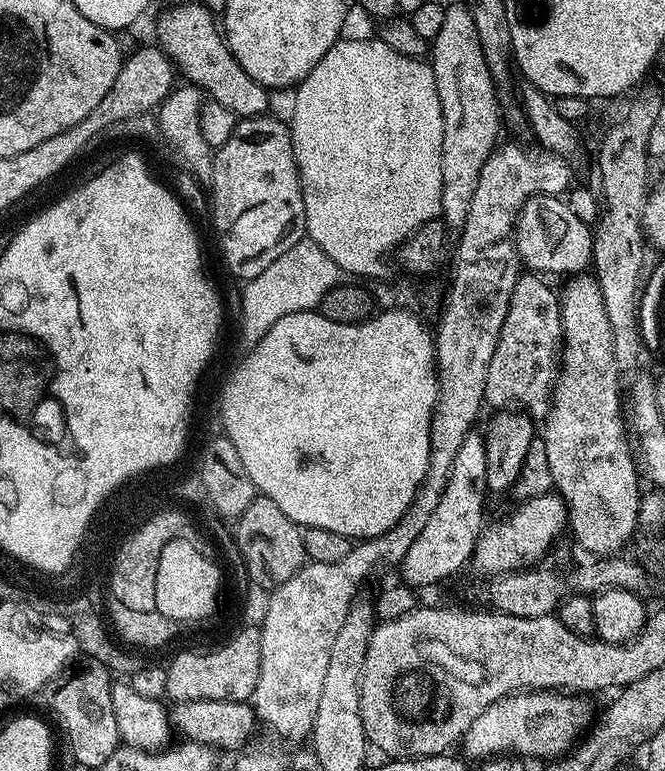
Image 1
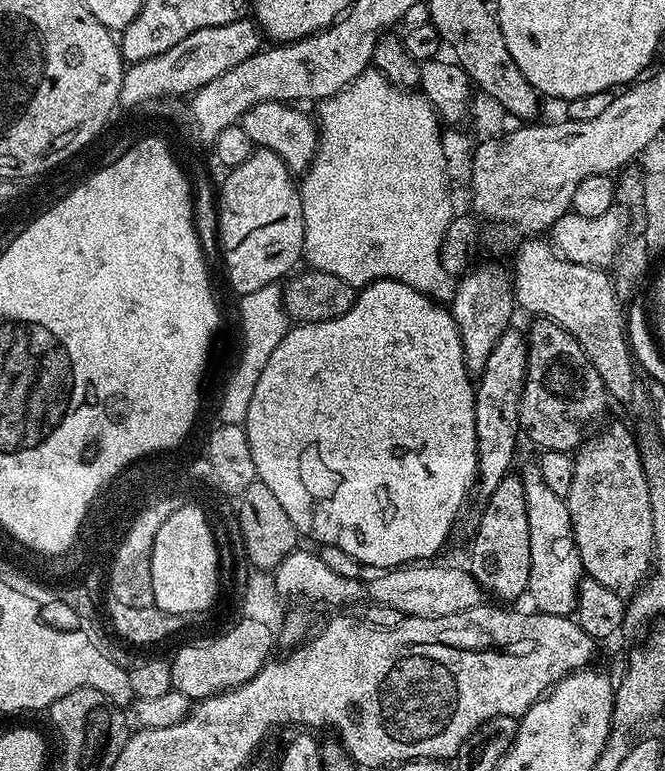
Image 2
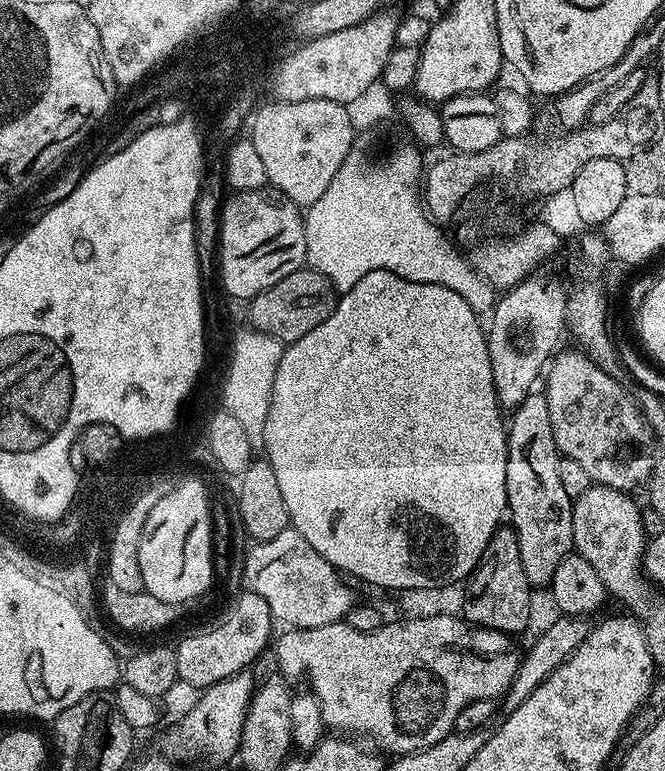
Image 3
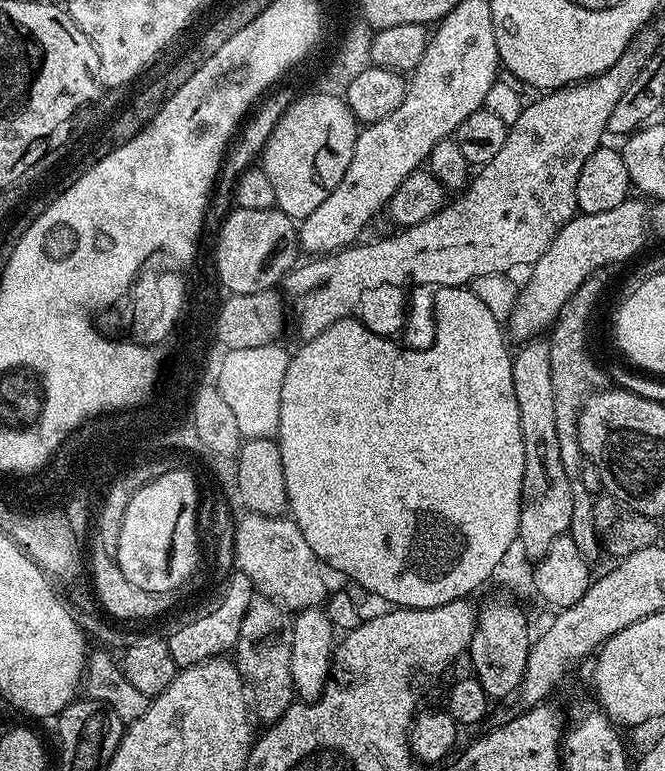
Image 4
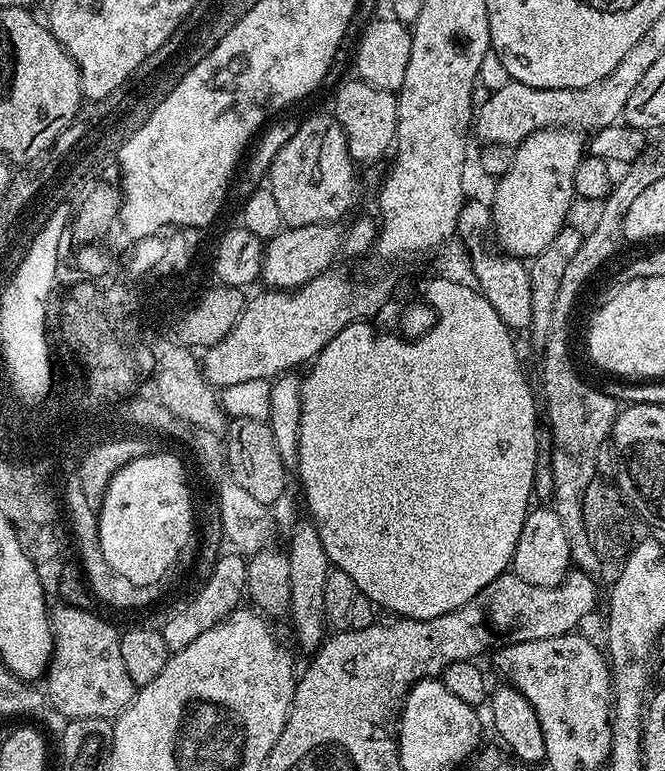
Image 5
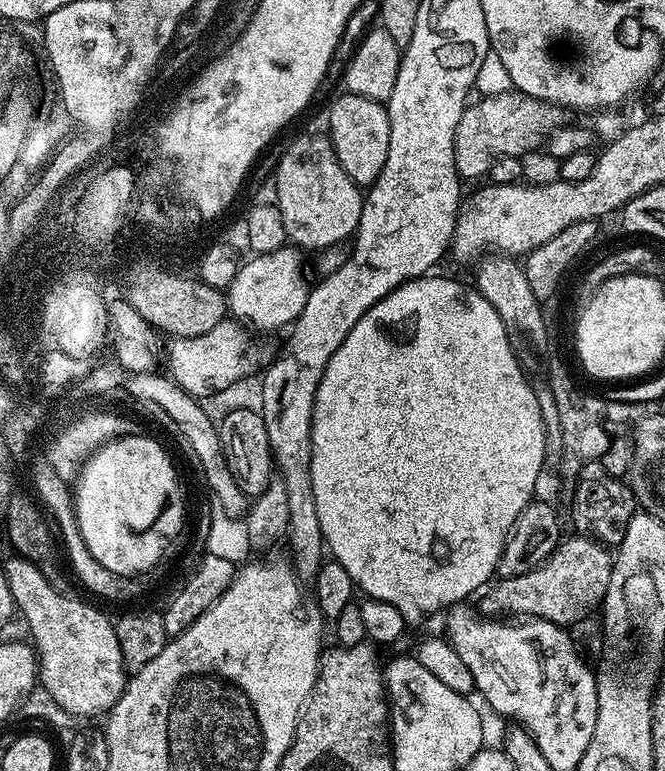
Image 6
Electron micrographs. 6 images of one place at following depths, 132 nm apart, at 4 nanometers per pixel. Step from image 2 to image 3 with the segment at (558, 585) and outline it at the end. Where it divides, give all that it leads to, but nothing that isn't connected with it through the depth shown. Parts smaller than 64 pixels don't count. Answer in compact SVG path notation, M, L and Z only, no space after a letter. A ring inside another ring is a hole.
M533 390L529 392L528 397L514 409L511 413L510 419L506 424L506 431L508 433L508 457L506 458L506 498L508 499L508 512L510 513L510 526L518 534L518 550L522 550L522 570L526 570L526 578L533 589L540 590L540 587L551 585L554 578L554 570L558 570L561 562L569 556L573 551L572 539L574 538L574 518L572 517L573 500L570 494L566 494L566 489L562 486L562 481L558 475L558 462L560 461L561 454L556 449L554 442L554 426L550 426L550 406L546 406L546 398L543 391Z

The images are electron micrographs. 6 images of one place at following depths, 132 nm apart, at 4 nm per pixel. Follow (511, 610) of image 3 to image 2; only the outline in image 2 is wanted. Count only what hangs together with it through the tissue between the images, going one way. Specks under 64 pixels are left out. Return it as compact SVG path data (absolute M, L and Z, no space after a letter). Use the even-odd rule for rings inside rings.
M515 474L506 475L487 494L484 513L468 548L466 567L487 595L489 592L500 600L516 600L527 593L530 578L530 524L526 522L523 479Z

